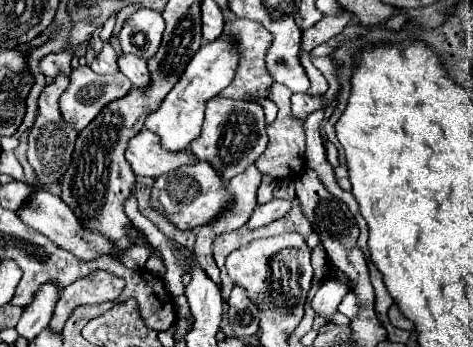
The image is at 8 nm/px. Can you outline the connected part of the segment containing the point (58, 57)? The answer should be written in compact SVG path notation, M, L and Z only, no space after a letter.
M73 51L49 54L40 60L40 68L46 76L55 77L58 74L64 74L70 77L72 69L70 61L73 57Z

